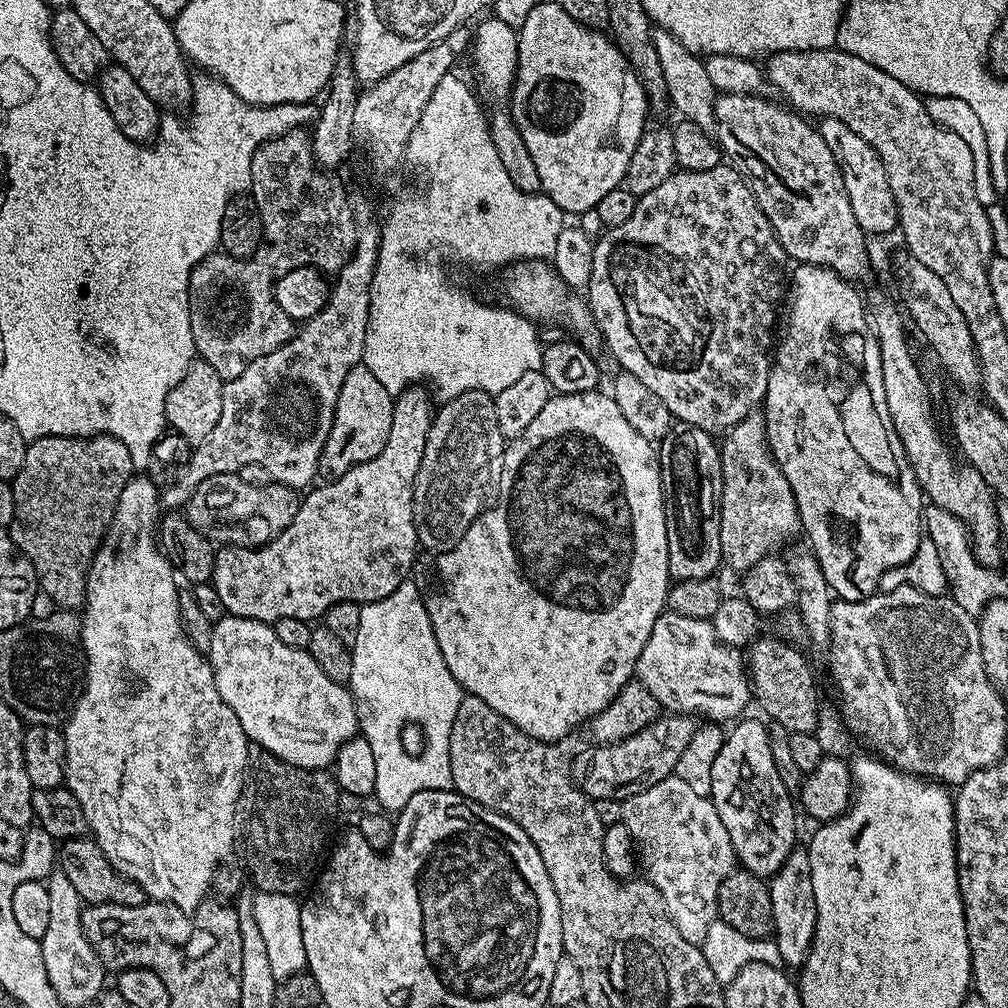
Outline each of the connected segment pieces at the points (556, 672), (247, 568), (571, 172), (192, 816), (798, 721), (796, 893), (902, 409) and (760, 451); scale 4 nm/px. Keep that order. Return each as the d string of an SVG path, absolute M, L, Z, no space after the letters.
M597 390L595 392L579 392L578 394L553 395L539 411L538 416L530 422L530 426L526 426L526 430L522 431L519 437L513 439L505 447L504 469L502 470L499 489L494 497L494 503L480 513L479 518L470 526L470 530L466 530L466 534L449 552L439 553L433 559L436 560L433 564L428 560L423 560L421 559L415 565L414 579L420 591L422 602L426 606L426 614L430 614L430 626L434 630L434 638L438 638L438 650L442 650L442 658L446 658L446 666L450 666L450 674L454 674L454 678L460 683L460 687L464 689L467 695L482 698L482 702L486 702L486 706L490 706L490 710L498 710L498 714L502 714L502 718L514 722L514 726L518 726L518 730L522 730L539 740L560 742L563 736L570 735L576 727L577 731L581 726L587 724L594 714L606 710L606 706L610 706L610 702L614 702L614 698L618 698L622 686L629 684L636 676L636 663L642 654L642 646L646 646L646 638L650 638L650 630L654 630L654 622L658 622L660 613L665 611L668 603L668 589L670 587L668 539L666 538L664 491L660 481L660 461L657 449L654 447L653 441L642 438L642 434L638 434L638 430L634 430L634 426L630 426L630 422L626 422L622 410L618 410L618 406L607 391Z
M420 390L401 392L392 405L392 425L386 446L370 462L362 462L346 474L324 482L321 488L313 487L312 496L300 501L294 522L286 526L268 544L255 548L224 546L217 551L211 583L222 598L222 606L229 616L261 620L275 624L278 618L302 618L316 622L323 617L334 602L354 602L361 606L394 594L403 580L409 579L417 563L418 541L414 526L414 478L418 478L418 466L422 466L422 454L426 454L426 438L434 415L434 404Z
M559 2L534 6L526 14L526 22L519 25L518 35L518 70L510 107L516 129L530 149L530 158L534 158L540 192L549 196L565 214L591 212L605 194L623 185L634 146L638 146L638 138L642 138L649 123L650 109L642 82L638 82L638 74L634 74L615 40L570 18Z
M147 474L133 475L131 480L126 482L126 486L122 490L122 494L118 498L118 506L116 507L116 519L114 521L114 532L120 535L120 544L116 544L113 548L107 546L101 547L96 555L92 557L92 563L88 565L88 585L84 591L84 607L82 609L82 619L80 621L80 645L84 647L84 658L86 661L86 675L84 677L84 691L80 693L80 697L76 700L76 704L72 707L72 712L68 716L66 723L63 725L64 741L66 742L66 762L64 763L64 784L72 791L74 798L78 798L78 806L82 806L82 814L86 814L86 822L88 823L88 832L91 839L95 840L96 845L102 850L102 854L106 854L106 858L110 862L110 866L114 866L116 872L121 872L126 878L130 878L134 882L138 882L138 886L142 886L145 897L151 898L156 902L173 904L178 906L184 912L193 912L193 910L203 904L212 888L212 879L215 870L221 863L230 856L232 851L232 843L237 843L238 832L236 836L236 803L240 800L240 791L244 788L244 771L249 771L250 760L248 764L248 747L250 741L248 735L242 730L242 722L238 722L238 714L234 714L234 710L230 710L230 706L226 706L226 702L222 702L222 694L218 694L218 686L214 682L214 674L212 673L212 665L208 663L208 657L203 651L200 652L194 645L188 641L188 636L184 633L184 628L180 625L180 592L176 589L177 573L174 571L174 564L169 557L165 556L157 537L154 535L154 529L157 527L156 508L161 507L160 492L156 483L152 481Z
M761 635L751 641L747 649L746 671L755 703L760 703L761 710L765 712L763 715L769 721L780 724L790 734L817 731L816 727L820 724L820 692L816 689L816 676L807 658L798 649L791 648L784 640Z
M797 846L792 849L786 862L782 862L776 875L771 877L768 893L772 903L772 931L778 946L778 954L782 954L785 969L799 970L804 967L816 929L814 878L810 878L807 847Z
M880 288L870 289L868 296L866 292L863 301L882 358L882 386L886 386L886 406L890 406L894 430L898 430L898 438L906 450L906 458L914 470L916 481L920 483L921 492L931 503L948 510L965 523L978 563L986 568L999 569L1002 535L994 493L986 486L982 474L978 474L978 470L974 470L971 464L956 464L957 457L953 449L950 444L948 449L947 442L940 437L932 421L932 400L928 397L928 388L916 366L916 356L908 345L908 336L904 333L906 320L901 305L897 301L896 305Z
M763 411L746 414L742 422L723 433L718 447L722 466L720 558L737 574L743 574L750 566L762 562L762 558L779 553L779 548L796 535L801 535L800 515L794 502L794 490L790 490L790 482L786 482L786 474L782 474L768 445Z

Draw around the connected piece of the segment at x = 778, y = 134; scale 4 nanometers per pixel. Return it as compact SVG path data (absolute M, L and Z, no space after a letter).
M729 92L717 95L714 106L714 114L716 116L714 135L719 143L721 153L727 157L732 167L739 170L740 175L748 181L748 184L752 188L752 193L756 196L756 201L760 203L760 208L766 214L766 218L778 238L778 242L784 248L785 257L792 259L793 256L793 261L801 264L817 264L823 268L829 268L849 282L859 281L859 276L868 268L867 242L869 243L869 241L866 239L866 234L862 230L862 226L858 226L858 218L854 218L854 209L850 206L850 198L846 194L846 182L842 182L842 174L840 173L838 162L834 158L834 154L830 154L830 146L826 146L826 142L822 142L819 131L813 125L811 128L804 121L807 119L803 115L797 114L787 107L784 107L785 109L779 108L778 105L771 104L770 101L771 99L763 96L747 96L746 94L730 94Z

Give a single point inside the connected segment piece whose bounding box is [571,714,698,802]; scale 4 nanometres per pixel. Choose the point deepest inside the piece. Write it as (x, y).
(617, 771)

